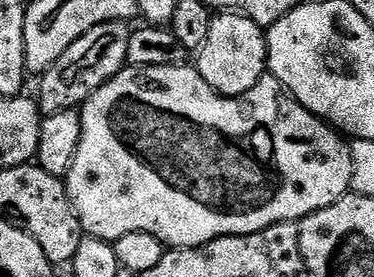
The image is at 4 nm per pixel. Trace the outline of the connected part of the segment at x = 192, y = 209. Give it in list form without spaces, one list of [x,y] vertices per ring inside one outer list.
[[[126,65],[125,69],[120,70],[115,77],[107,80],[107,84],[100,86],[84,102],[80,111],[83,136],[79,140],[77,155],[69,173],[64,177],[65,187],[77,218],[81,221],[82,231],[88,237],[101,238],[104,242],[117,242],[119,236],[127,236],[127,232],[151,232],[151,236],[155,236],[169,248],[201,246],[205,242],[214,242],[217,238],[226,238],[232,234],[259,234],[268,226],[280,222],[294,222],[335,204],[344,194],[350,193],[350,143],[329,123],[321,121],[311,112],[307,112],[307,108],[300,106],[285,91],[283,84],[279,84],[275,75],[268,72],[255,84],[255,88],[251,88],[247,93],[234,98],[225,98],[222,94],[216,94],[211,84],[203,80],[196,65]]]

